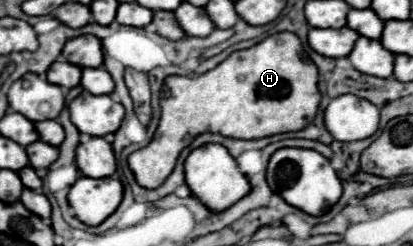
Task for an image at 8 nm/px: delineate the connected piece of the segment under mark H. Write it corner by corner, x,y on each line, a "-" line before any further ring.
289,31
275,33
249,49
233,51
223,63
219,63
215,69
203,75
197,75
197,77
171,75
165,79
161,91
163,91
161,93
161,121
159,121
157,133
147,147
129,155
129,167
135,173
137,183
147,189
159,187
171,175
179,153
187,147
187,133
191,137
197,137
201,133
211,131
211,133
221,133
225,137
235,137
235,139
263,139
277,133
297,131
313,121
317,113
317,105
321,101
319,89
317,89
317,67
307,57
301,45
301,39

